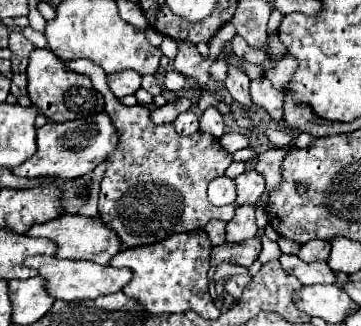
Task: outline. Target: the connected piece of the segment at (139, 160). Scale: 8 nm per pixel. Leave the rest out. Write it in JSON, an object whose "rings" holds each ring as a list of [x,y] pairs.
{"rings":[[[89,59],[65,61],[65,65],[91,77],[93,87],[105,97],[105,111],[119,131],[119,145],[105,161],[107,171],[101,181],[99,217],[119,233],[123,247],[151,245],[175,233],[203,229],[211,219],[229,221],[235,205],[215,207],[207,199],[209,181],[223,175],[233,161],[217,137],[203,131],[179,135],[173,123],[153,123],[147,107],[139,103],[133,107],[121,105],[111,89],[107,89],[107,73]]]}

